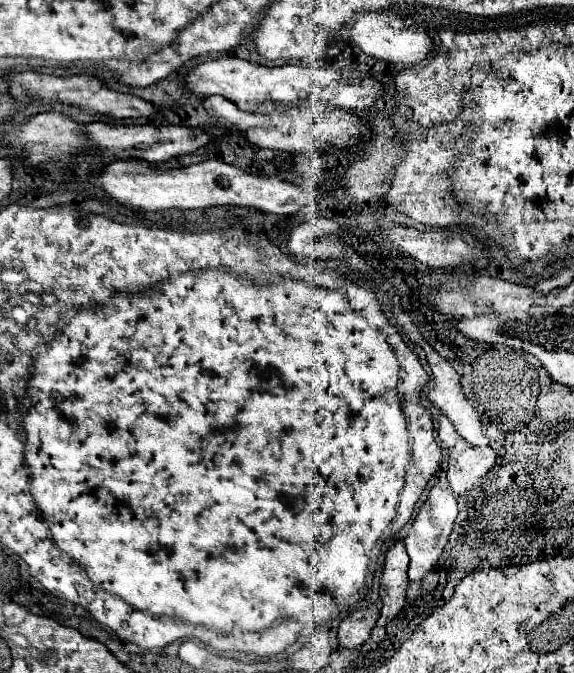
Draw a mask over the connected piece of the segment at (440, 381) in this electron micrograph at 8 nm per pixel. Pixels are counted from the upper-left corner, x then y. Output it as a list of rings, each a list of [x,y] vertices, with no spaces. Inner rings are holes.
[[[418,337],[418,345],[420,345],[420,341],[422,341],[422,349],[424,349],[424,353],[426,353],[426,361],[428,361],[428,365],[430,365],[430,371],[432,371],[432,379],[430,379],[430,383],[428,383],[428,399],[438,407],[438,409],[442,409],[444,413],[446,413],[446,417],[454,423],[454,427],[456,427],[456,431],[466,439],[466,441],[470,441],[472,445],[488,445],[488,439],[484,437],[484,433],[482,433],[482,425],[480,425],[480,417],[478,417],[478,413],[474,411],[474,407],[466,401],[466,397],[464,397],[464,393],[462,393],[462,389],[460,389],[460,383],[458,383],[458,373],[452,369],[452,365],[444,359],[444,357],[440,357],[424,339],[420,339]]]

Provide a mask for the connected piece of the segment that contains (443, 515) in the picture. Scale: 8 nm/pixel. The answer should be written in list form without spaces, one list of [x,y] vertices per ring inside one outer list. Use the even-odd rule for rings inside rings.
[[[434,485],[428,493],[428,501],[420,507],[418,517],[414,519],[412,529],[404,539],[406,551],[410,555],[410,569],[408,569],[410,581],[420,581],[436,565],[436,561],[442,555],[444,545],[452,533],[452,525],[454,525],[456,515],[458,515],[458,507],[456,507],[456,499],[454,499],[452,491]]]

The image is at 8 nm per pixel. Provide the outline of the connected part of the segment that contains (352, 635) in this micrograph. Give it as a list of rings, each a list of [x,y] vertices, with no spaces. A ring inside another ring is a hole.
[[[370,603],[368,607],[352,611],[346,619],[340,621],[340,627],[338,627],[340,645],[348,647],[348,649],[360,647],[370,637],[370,631],[376,625],[378,617],[380,617],[378,603]]]

